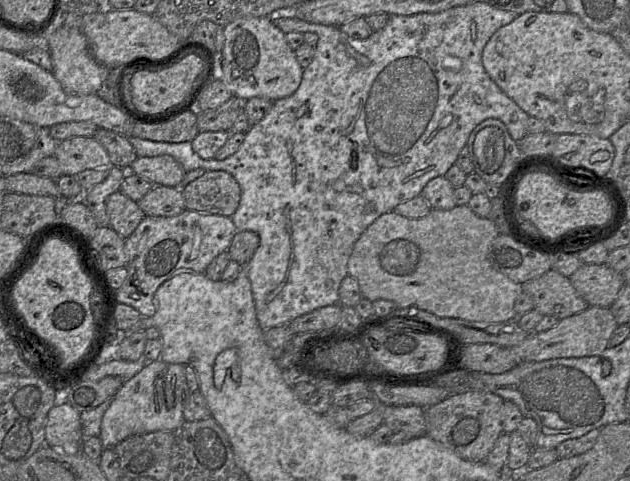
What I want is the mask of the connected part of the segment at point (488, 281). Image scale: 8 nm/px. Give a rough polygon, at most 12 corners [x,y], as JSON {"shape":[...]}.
{"shape":[[468,205],[379,216],[348,275],[362,297],[480,323],[523,292]]}

